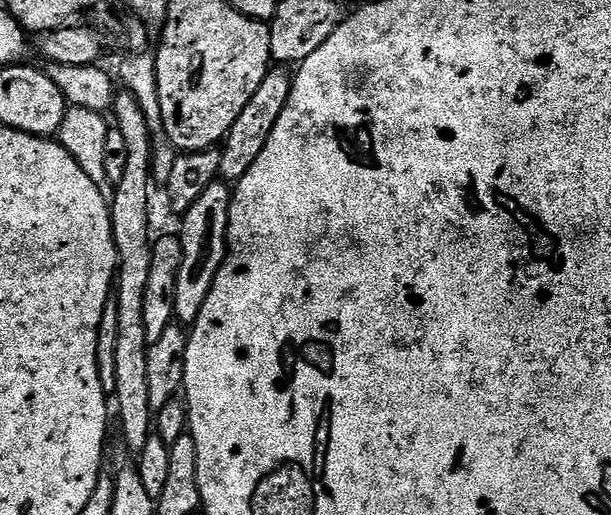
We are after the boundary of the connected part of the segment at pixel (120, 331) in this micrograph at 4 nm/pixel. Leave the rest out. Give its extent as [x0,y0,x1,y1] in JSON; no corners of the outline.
[111,92,153,452]

